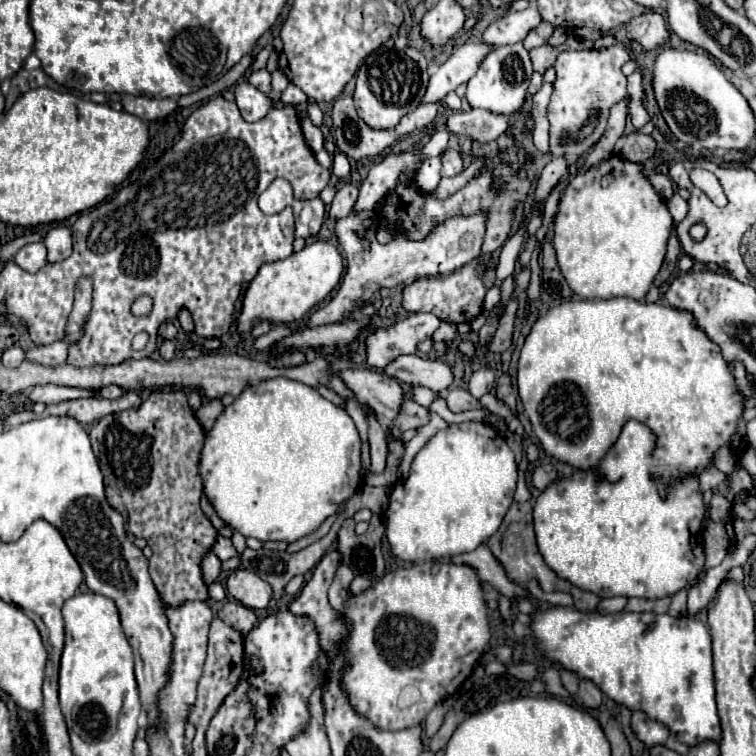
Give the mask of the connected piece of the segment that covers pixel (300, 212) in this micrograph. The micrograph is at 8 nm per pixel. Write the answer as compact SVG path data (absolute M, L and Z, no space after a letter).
M294 201L294 217L296 217L296 237L314 237L318 235L324 219L324 201Z

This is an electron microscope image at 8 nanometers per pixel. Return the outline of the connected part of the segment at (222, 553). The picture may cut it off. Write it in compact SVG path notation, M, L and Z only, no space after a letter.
M218 535L216 545L212 547L212 551L218 555L220 561L226 561L226 559L230 559L230 557L236 557L236 549L234 549L232 541L226 539L226 537L222 537L222 535Z

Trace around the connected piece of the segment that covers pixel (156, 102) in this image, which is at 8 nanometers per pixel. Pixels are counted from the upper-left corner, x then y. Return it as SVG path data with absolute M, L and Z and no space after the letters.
M122 95L122 105L128 113L138 115L142 121L168 117L176 109L174 99L150 99L150 97L134 97L134 95Z

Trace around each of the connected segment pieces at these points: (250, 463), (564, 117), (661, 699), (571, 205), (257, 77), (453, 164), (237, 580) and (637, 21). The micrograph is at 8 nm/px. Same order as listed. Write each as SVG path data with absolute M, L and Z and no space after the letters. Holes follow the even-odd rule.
M276 377L248 387L206 433L200 473L204 493L218 515L244 537L294 543L338 511L360 487L360 437L346 409L326 401L316 389Z
M612 45L608 49L596 51L568 51L560 53L554 65L556 83L554 93L548 105L548 121L550 121L550 147L554 155L568 155L568 163L574 163L578 153L588 151L604 133L608 111L620 99L626 97L626 75L622 73L622 65L630 59L628 51L620 45ZM598 111L600 119L596 121L594 131L588 135L588 141L576 141L580 129L588 123L588 119ZM564 135L570 135L568 143L562 143Z
M554 607L536 611L532 633L540 641L544 657L556 661L560 667L572 669L578 677L592 679L610 699L636 711L642 709L650 719L664 723L678 741L694 747L704 739L720 739L720 719L714 701L714 671L712 671L712 643L708 629L694 617L670 617L654 613L610 613L600 615L582 613L576 609Z
M612 155L598 165L576 175L560 193L558 213L554 219L554 249L558 265L566 277L570 289L584 299L608 299L608 297L632 297L644 299L666 255L666 243L674 229L674 219L666 207L666 201L654 191L640 163Z
M260 69L260 71L254 71L252 75L250 75L250 79L248 79L254 87L258 87L260 91L264 91L264 93L270 93L270 73L268 73L268 69Z
M448 149L444 155L444 175L452 177L452 175L458 175L462 169L464 169L464 165L462 165L460 153L454 149Z
M246 569L232 571L226 585L230 597L234 597L236 601L250 609L264 609L270 603L272 587L264 579L256 577L252 571Z
M646 11L634 17L628 25L628 39L640 43L646 51L658 51L670 41L670 29L664 15L656 11Z

